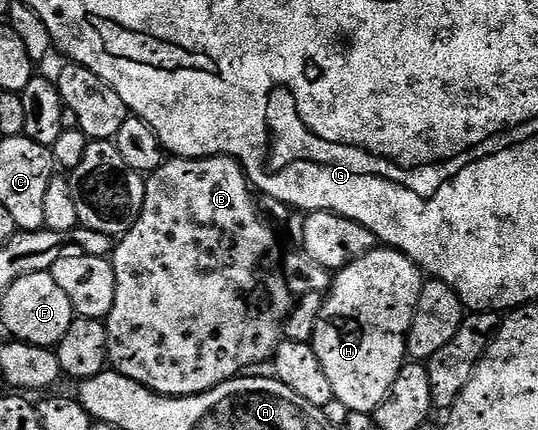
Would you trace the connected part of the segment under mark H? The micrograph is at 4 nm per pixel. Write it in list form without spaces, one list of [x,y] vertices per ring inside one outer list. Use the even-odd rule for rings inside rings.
[[[377,247],[369,251],[369,255],[361,255],[361,259],[334,274],[323,309],[319,312],[315,334],[309,343],[317,359],[321,359],[321,368],[329,378],[329,387],[333,387],[334,400],[345,403],[351,413],[374,414],[385,395],[389,395],[393,379],[397,379],[401,367],[408,360],[407,333],[411,329],[424,280],[424,274],[404,253],[386,247]]]

